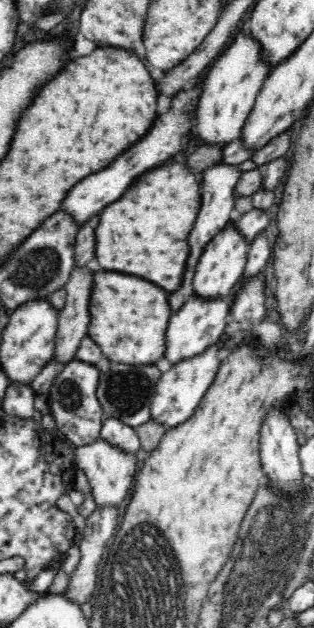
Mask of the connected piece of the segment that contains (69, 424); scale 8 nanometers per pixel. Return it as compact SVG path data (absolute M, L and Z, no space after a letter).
M75 359L62 368L47 394L48 402L51 404L50 414L58 430L69 442L79 447L101 439L100 430L104 423L104 416L96 395L99 374L100 371L95 365Z

